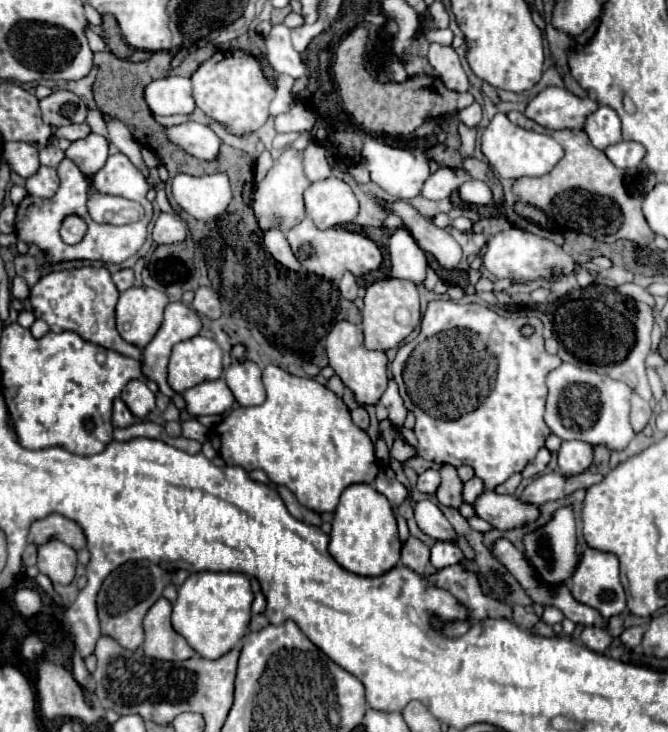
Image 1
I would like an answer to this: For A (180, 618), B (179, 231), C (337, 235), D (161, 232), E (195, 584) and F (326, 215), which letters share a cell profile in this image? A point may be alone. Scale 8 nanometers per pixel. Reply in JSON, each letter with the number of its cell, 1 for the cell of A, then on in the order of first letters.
{"A":1,"B":2,"C":3,"D":2,"E":1,"F":4}

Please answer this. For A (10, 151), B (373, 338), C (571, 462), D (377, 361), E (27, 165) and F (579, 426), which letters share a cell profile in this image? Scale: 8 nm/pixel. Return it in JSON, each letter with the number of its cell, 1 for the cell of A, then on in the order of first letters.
{"A":1,"B":2,"C":3,"D":4,"E":1,"F":5}

